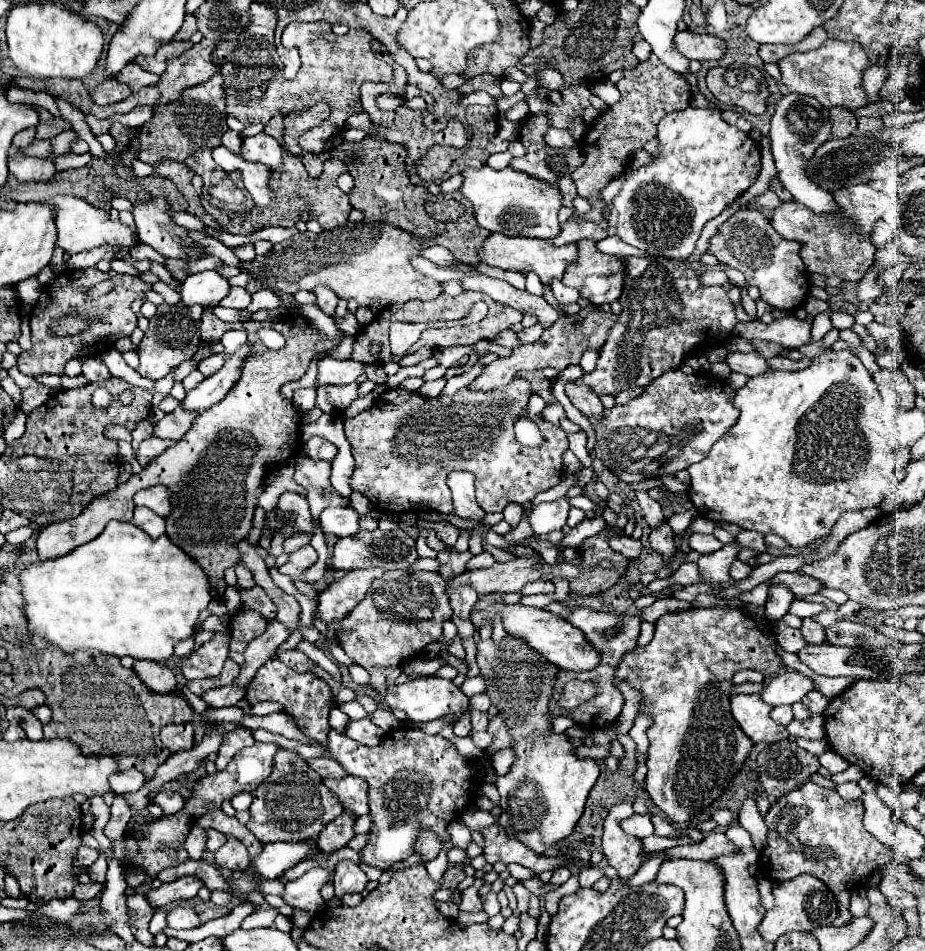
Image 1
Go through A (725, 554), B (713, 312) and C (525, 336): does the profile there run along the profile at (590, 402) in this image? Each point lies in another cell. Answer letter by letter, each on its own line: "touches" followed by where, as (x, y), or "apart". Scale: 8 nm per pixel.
A: apart
B: touches (588, 388)
C: apart

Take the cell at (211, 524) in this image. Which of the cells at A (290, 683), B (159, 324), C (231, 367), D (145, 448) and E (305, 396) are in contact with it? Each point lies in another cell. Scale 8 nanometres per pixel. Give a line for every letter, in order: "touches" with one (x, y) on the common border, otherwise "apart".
A: apart
B: touches (199, 326)
C: touches (234, 383)
D: touches (159, 454)
E: touches (294, 407)

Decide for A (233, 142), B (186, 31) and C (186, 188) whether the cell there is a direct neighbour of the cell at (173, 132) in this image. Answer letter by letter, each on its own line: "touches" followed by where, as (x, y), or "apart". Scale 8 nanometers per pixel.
A: touches (222, 135)
B: apart
C: touches (170, 160)

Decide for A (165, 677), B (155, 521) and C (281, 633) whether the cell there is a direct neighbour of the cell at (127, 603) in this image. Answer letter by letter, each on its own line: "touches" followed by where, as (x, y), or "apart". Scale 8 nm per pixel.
A: touches (150, 660)
B: touches (146, 533)
C: apart

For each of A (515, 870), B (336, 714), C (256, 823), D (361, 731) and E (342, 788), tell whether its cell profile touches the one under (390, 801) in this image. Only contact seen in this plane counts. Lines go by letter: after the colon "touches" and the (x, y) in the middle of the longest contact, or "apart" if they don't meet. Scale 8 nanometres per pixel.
A: apart
B: touches (338, 730)
C: touches (339, 764)
D: touches (360, 742)
E: touches (367, 788)

